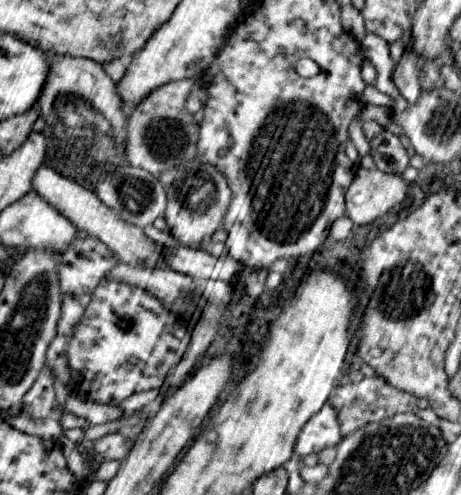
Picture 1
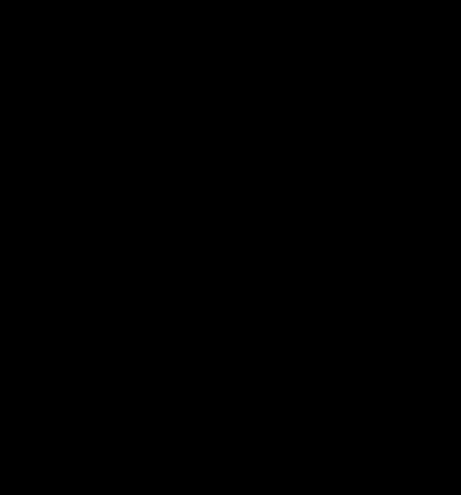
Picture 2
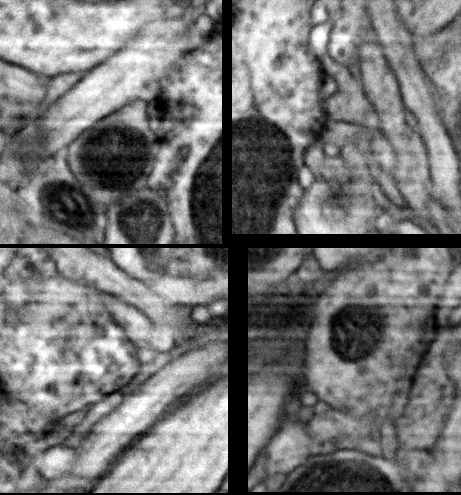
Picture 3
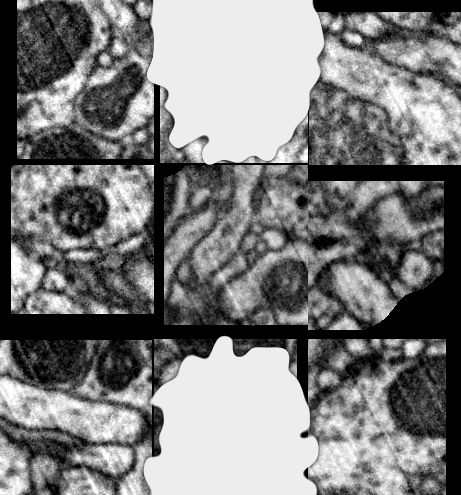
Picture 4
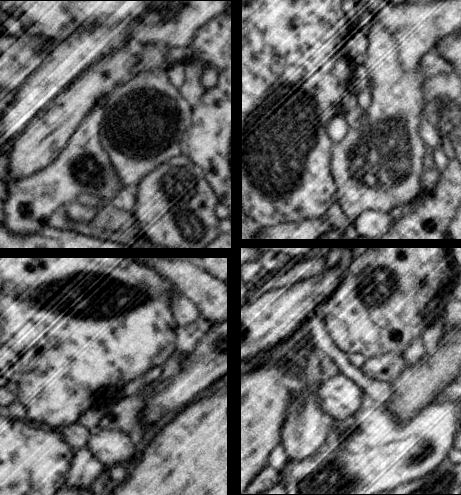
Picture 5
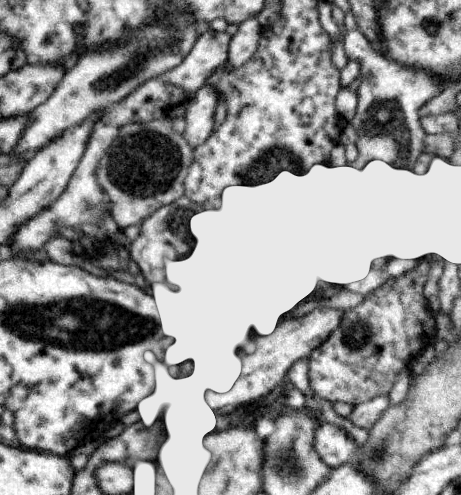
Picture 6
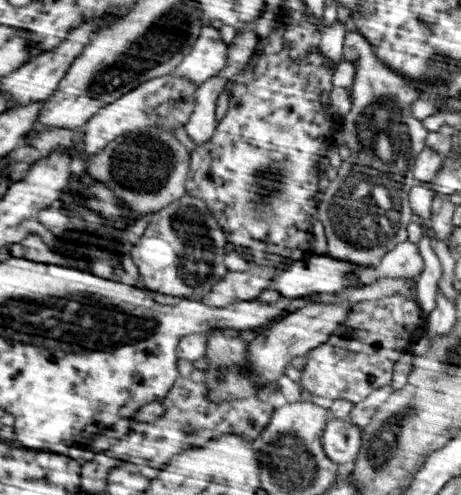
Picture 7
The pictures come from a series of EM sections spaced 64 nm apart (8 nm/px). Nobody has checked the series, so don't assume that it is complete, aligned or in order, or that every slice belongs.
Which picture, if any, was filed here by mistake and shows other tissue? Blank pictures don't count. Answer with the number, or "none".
none

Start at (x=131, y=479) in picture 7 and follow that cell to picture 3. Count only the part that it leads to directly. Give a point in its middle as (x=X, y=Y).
(x=51, y=465)

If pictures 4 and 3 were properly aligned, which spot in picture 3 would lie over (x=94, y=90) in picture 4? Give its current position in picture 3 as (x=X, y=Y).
(x=160, y=224)

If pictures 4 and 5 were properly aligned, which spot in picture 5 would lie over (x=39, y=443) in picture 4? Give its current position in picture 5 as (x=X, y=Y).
(x=67, y=65)

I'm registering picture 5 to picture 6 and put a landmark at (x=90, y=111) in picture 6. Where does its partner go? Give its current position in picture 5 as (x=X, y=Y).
(x=88, y=72)

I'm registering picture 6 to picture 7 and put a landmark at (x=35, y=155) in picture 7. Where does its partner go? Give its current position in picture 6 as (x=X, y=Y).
(x=39, y=154)

